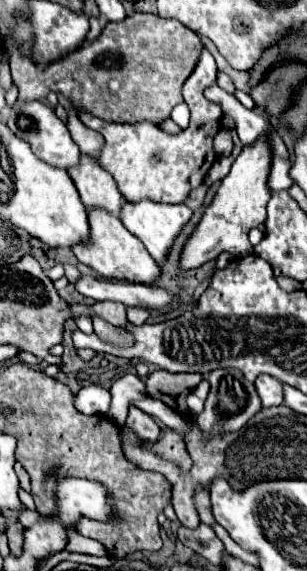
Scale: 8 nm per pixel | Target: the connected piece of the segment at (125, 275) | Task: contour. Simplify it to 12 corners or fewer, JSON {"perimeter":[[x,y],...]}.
{"perimeter":[[89,211],[73,253],[105,279],[155,283],[161,267],[117,215]]}

